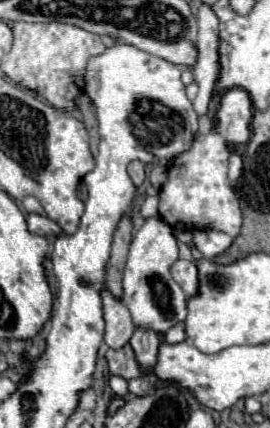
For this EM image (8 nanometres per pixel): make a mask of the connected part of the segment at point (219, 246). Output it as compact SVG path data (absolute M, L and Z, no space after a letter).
M197 230L197 232L193 232L193 242L205 258L215 258L233 244L233 238L225 236L225 232L217 232L217 230Z

